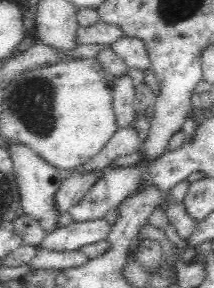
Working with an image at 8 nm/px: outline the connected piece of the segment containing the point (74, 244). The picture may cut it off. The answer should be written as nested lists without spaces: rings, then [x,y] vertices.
[[[104,218],[75,222],[68,226],[60,226],[53,232],[46,233],[39,248],[47,251],[79,251],[82,246],[106,240],[112,224]]]

